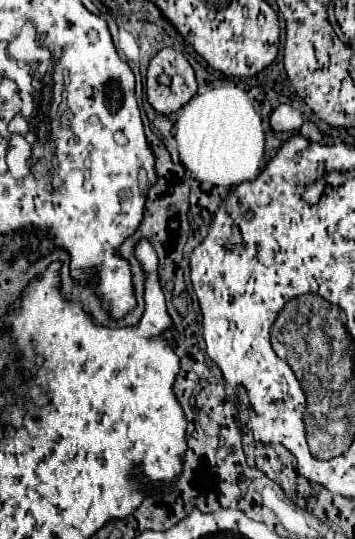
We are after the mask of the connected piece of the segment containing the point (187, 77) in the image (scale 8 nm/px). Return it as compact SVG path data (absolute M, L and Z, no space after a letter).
M161 49L147 69L147 99L159 113L173 113L197 91L193 67L183 53Z

